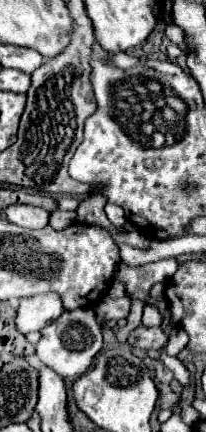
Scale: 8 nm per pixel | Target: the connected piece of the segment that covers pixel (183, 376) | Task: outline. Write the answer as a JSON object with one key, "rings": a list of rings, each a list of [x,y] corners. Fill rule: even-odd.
{"rings":[[[166,344],[161,348],[160,359],[163,364],[174,373],[174,378],[179,381],[182,386],[190,383],[190,374],[183,363],[177,357],[170,357],[165,352]]]}

